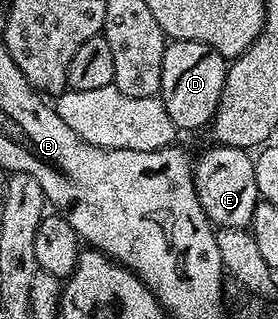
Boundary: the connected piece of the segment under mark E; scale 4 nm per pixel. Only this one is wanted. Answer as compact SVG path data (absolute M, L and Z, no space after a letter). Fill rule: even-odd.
M216 144L203 158L193 165L197 199L211 221L219 229L247 229L253 219L257 203L261 200L257 191L257 175L252 154L246 149L234 149Z

